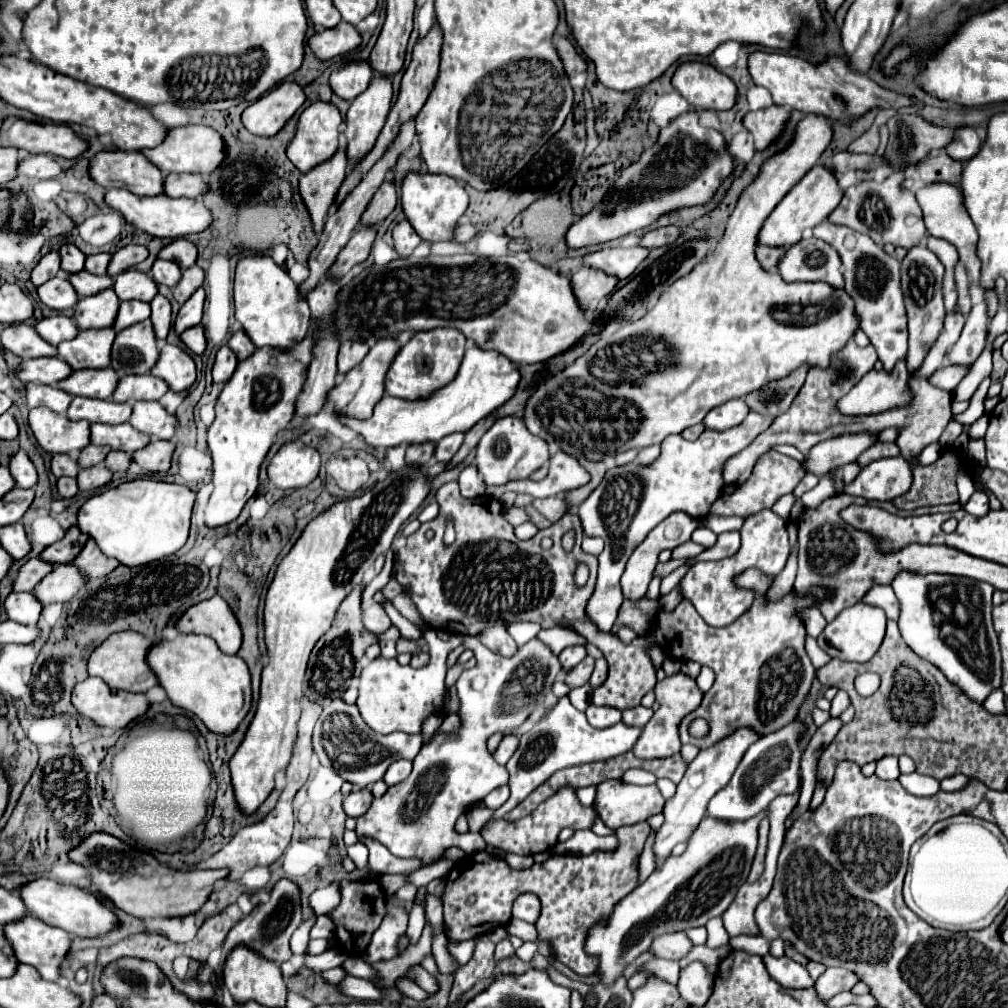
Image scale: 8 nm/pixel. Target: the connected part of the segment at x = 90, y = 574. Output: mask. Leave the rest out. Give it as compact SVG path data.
M90 539L86 543L86 547L82 549L82 553L74 561L78 563L78 567L82 567L82 571L86 571L88 579L106 577L108 573L112 573L120 565L116 559L110 559L110 557L102 555L102 551L98 549L98 545L96 545L94 539Z

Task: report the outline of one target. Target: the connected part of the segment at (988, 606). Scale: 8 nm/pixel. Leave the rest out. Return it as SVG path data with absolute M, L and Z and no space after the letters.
M902 573L902 575L898 575L898 579L894 579L892 589L894 589L896 597L900 599L900 619L898 619L900 635L916 655L930 661L934 667L938 667L950 683L960 687L962 693L968 699L974 699L976 703L984 703L984 699L994 689L1002 687L1002 657L1000 657L998 635L992 627L994 587L990 583L962 579L962 577L950 577L950 575Z

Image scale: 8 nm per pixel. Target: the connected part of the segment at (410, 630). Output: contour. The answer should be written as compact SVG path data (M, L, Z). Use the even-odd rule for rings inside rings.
M388 601L388 603L384 603L384 611L388 613L388 617L390 617L392 625L396 625L396 627L400 629L402 637L406 637L406 639L420 639L420 637L422 637L420 629L418 629L414 623L406 621L406 619L404 619L396 609L394 609L394 605L392 605L390 601Z

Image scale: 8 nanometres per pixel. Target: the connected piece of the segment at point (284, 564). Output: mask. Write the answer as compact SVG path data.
M402 467L396 477L388 477L386 481L376 483L360 497L344 499L332 505L328 511L312 519L306 529L302 531L300 539L294 543L290 553L280 561L274 581L266 595L266 609L264 609L264 627L266 627L266 647L268 647L268 665L262 671L262 687L260 687L260 701L254 715L254 721L248 727L248 733L238 747L236 755L230 759L230 773L232 785L236 793L236 801L244 813L254 813L264 799L274 789L274 777L278 771L286 769L294 739L296 739L296 723L300 719L300 701L302 701L302 681L308 667L310 651L320 635L330 629L334 621L338 603L364 579L366 569L374 563L374 559L384 553L392 539L396 537L402 523L422 505L430 491L430 483L424 477L426 467Z

